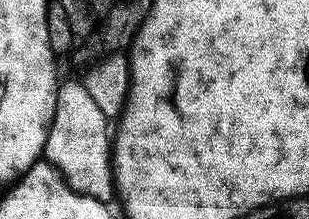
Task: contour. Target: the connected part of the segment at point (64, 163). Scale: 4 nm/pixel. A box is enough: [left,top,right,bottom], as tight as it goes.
[43,79,117,201]

